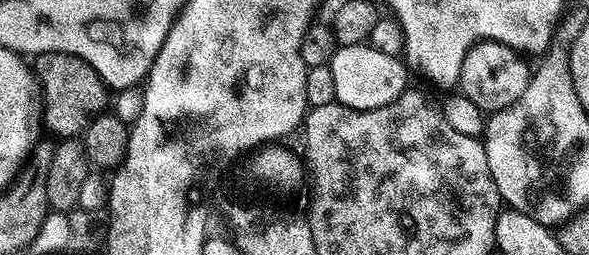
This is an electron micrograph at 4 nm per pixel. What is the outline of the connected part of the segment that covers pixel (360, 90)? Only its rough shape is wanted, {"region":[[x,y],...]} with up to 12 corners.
{"region":[[335,48],[335,102],[384,107],[408,88],[402,57]]}

